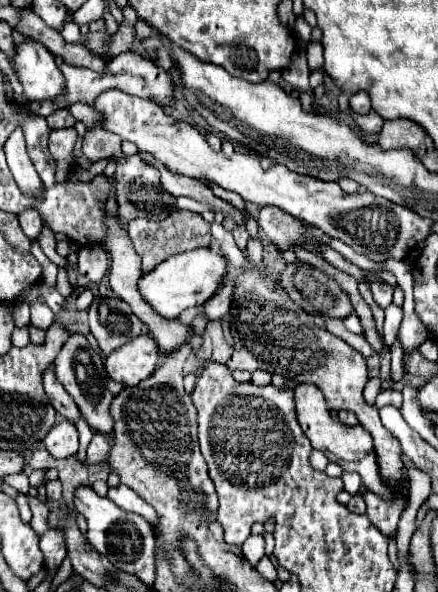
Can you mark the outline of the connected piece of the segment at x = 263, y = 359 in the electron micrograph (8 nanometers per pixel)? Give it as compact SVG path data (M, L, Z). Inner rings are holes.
M258 263L238 275L230 307L230 331L234 337L234 353L226 365L232 371L242 369L252 373L256 369L264 369L286 375L298 383L318 385L330 411L348 409L358 415L360 425L372 433L382 477L386 477L386 481L398 481L398 473L402 473L400 445L394 441L394 437L390 437L390 433L386 433L378 417L378 409L366 405L362 397L364 385L368 381L366 359L342 339L324 327L318 327L312 315L302 311L290 297L286 297L278 289L266 263Z

